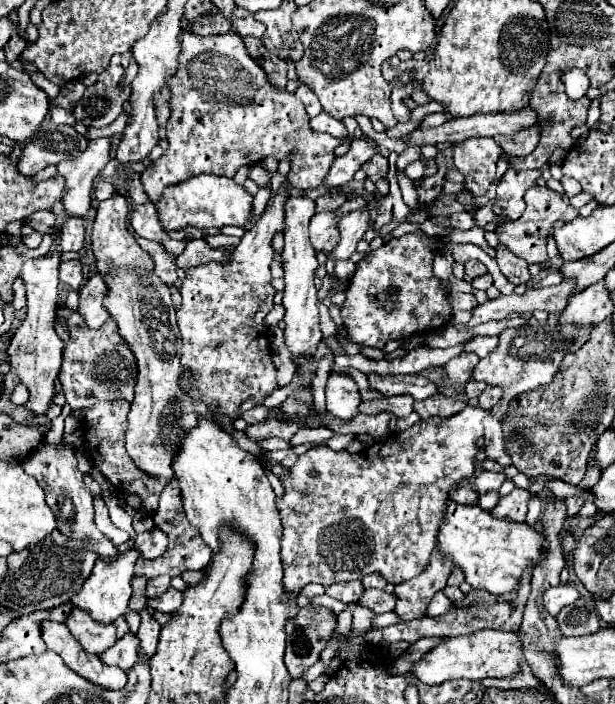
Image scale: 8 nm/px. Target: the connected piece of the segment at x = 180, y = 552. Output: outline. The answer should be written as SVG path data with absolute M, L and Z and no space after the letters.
M176 478L172 482L168 482L168 486L162 490L160 506L154 512L154 522L156 522L156 526L160 530L164 530L168 534L170 542L168 542L166 554L162 554L160 558L156 558L156 560L138 560L136 576L146 576L150 580L150 578L168 574L168 576L174 578L174 576L182 576L188 570L204 570L210 564L212 550L206 546L206 542L202 542L200 534L186 522L184 504L182 504L182 492L180 492L180 484L178 484Z

